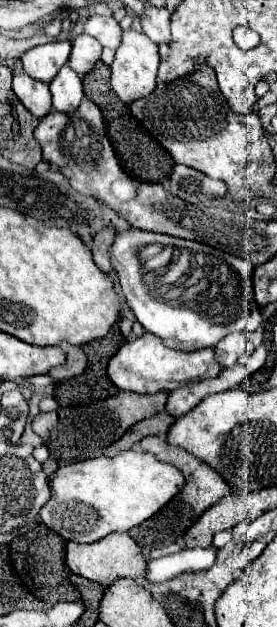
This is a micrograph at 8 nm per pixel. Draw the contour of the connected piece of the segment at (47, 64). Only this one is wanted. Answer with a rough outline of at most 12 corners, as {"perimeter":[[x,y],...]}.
{"perimeter":[[68,40],[32,48],[24,72],[48,84],[68,62]]}

